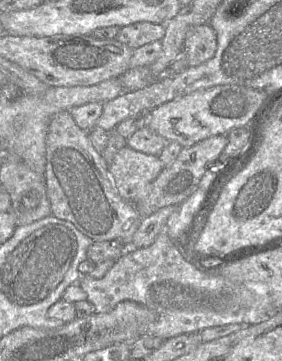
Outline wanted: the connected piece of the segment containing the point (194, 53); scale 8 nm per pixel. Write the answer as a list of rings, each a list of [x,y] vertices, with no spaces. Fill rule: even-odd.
[[[208,23],[189,28],[183,45],[189,66],[198,66],[208,61],[214,56],[216,49],[216,33]]]

